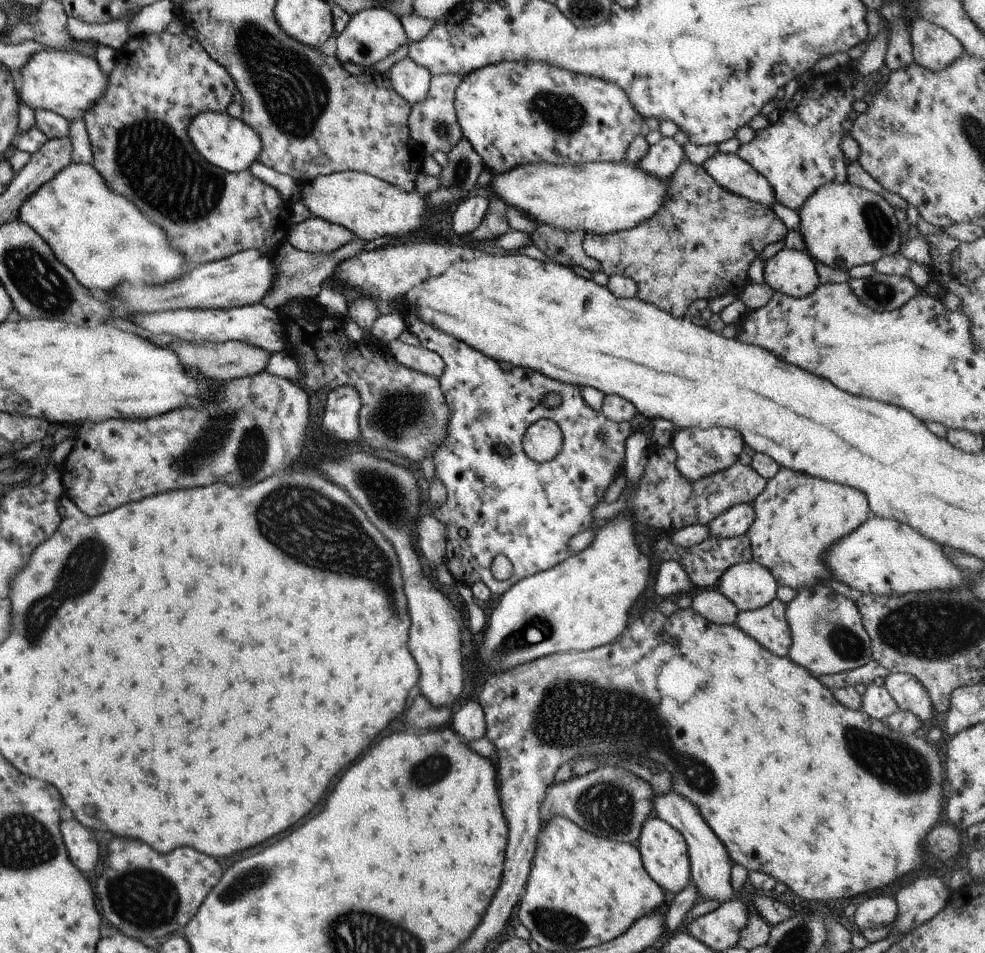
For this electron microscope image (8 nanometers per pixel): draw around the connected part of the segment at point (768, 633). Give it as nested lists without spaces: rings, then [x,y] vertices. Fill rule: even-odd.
[[[775,597],[761,608],[739,611],[734,624],[772,655],[785,657],[791,644],[785,611],[786,604]]]

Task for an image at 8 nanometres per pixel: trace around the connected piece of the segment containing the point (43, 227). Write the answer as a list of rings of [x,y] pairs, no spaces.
[[[69,163],[51,180],[40,184],[18,208],[17,219],[36,232],[52,250],[55,258],[63,263],[75,280],[86,289],[103,290],[106,294],[121,283],[159,286],[182,275],[184,257],[167,244],[161,228],[151,224],[130,200],[111,192],[99,173],[88,164]]]

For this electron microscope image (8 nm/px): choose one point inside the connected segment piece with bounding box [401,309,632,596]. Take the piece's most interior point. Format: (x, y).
(527, 511)

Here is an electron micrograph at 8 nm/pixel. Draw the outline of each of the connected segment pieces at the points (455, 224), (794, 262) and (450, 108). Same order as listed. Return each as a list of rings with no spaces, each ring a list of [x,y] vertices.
[[[473,191],[457,204],[451,216],[451,228],[457,236],[465,237],[473,232],[486,213],[487,195]]]
[[[783,248],[764,262],[764,283],[772,291],[794,299],[811,294],[819,280],[813,260],[804,251]]]
[[[433,75],[430,77],[425,98],[410,105],[407,117],[408,133],[420,146],[423,154],[431,155],[435,151],[446,153],[462,137],[454,111],[454,90],[462,78],[455,75]]]

